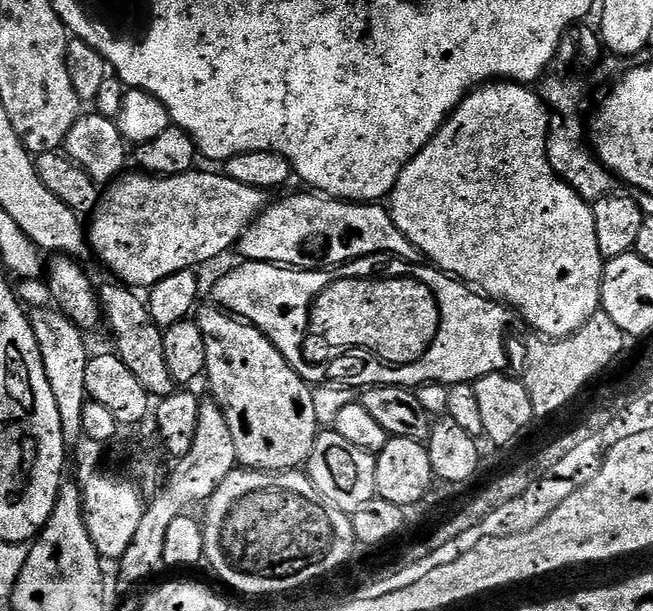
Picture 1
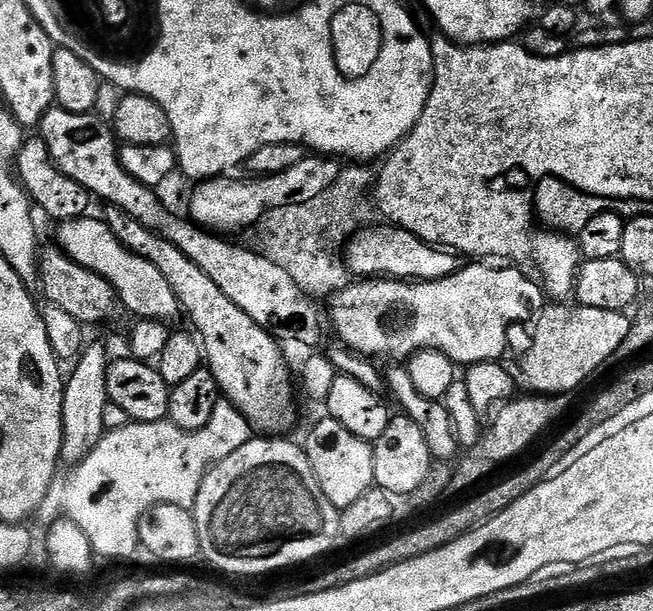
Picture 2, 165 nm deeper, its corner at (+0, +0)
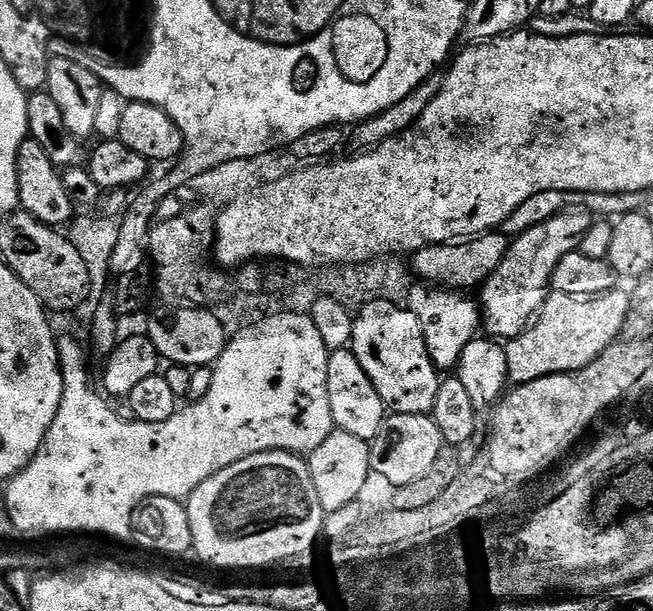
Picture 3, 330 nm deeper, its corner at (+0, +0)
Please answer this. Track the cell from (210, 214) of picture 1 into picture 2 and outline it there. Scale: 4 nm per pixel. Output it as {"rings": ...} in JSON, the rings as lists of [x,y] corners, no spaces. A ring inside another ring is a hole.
{"rings":[[[308,154],[298,166],[290,166],[277,176],[250,178],[244,183],[232,178],[213,178],[197,183],[187,197],[186,212],[200,228],[215,230],[217,233],[236,232],[239,228],[248,228],[251,224],[259,225],[266,212],[272,208],[293,206],[298,203],[313,201],[318,194],[325,193],[334,185],[341,172],[339,159],[323,154]]]}

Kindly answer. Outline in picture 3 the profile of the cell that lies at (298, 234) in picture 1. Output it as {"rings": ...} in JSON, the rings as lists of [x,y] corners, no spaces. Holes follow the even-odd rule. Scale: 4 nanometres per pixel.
{"rings":[[[493,230],[484,233],[483,236],[465,238],[459,242],[450,244],[431,244],[422,250],[411,253],[410,268],[421,281],[441,288],[453,290],[479,289],[484,281],[490,278],[502,266],[502,260],[508,253],[509,237],[503,231]]]}

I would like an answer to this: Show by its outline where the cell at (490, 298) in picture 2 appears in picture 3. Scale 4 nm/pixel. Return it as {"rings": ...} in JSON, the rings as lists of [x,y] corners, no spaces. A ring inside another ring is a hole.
{"rings":[[[569,210],[550,218],[546,222],[541,222],[538,226],[533,226],[531,230],[526,230],[526,234],[515,237],[509,243],[508,253],[506,258],[502,260],[502,266],[498,266],[498,270],[494,274],[490,274],[490,278],[484,281],[478,292],[482,328],[483,331],[484,328],[488,331],[485,333],[489,337],[500,342],[513,340],[531,322],[532,317],[536,315],[536,311],[542,306],[542,302],[549,294],[552,286],[552,275],[558,266],[558,262],[562,262],[562,258],[566,258],[566,254],[579,252],[582,246],[582,238],[586,238],[586,234],[592,229],[593,223],[593,213],[583,210]]]}

